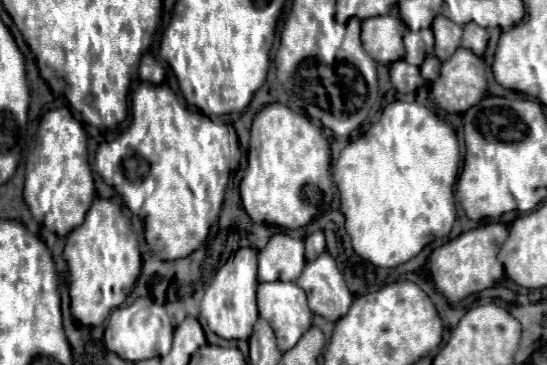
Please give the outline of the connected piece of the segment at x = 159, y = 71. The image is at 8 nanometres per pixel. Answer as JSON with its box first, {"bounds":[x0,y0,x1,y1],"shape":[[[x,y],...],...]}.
{"bounds":[138,53,165,85],"shape":[[[146,53],[146,55],[142,57],[138,76],[142,81],[150,81],[150,83],[154,83],[154,85],[163,83],[165,80],[165,73],[164,69],[162,69],[162,65],[160,65],[150,53]]]}

